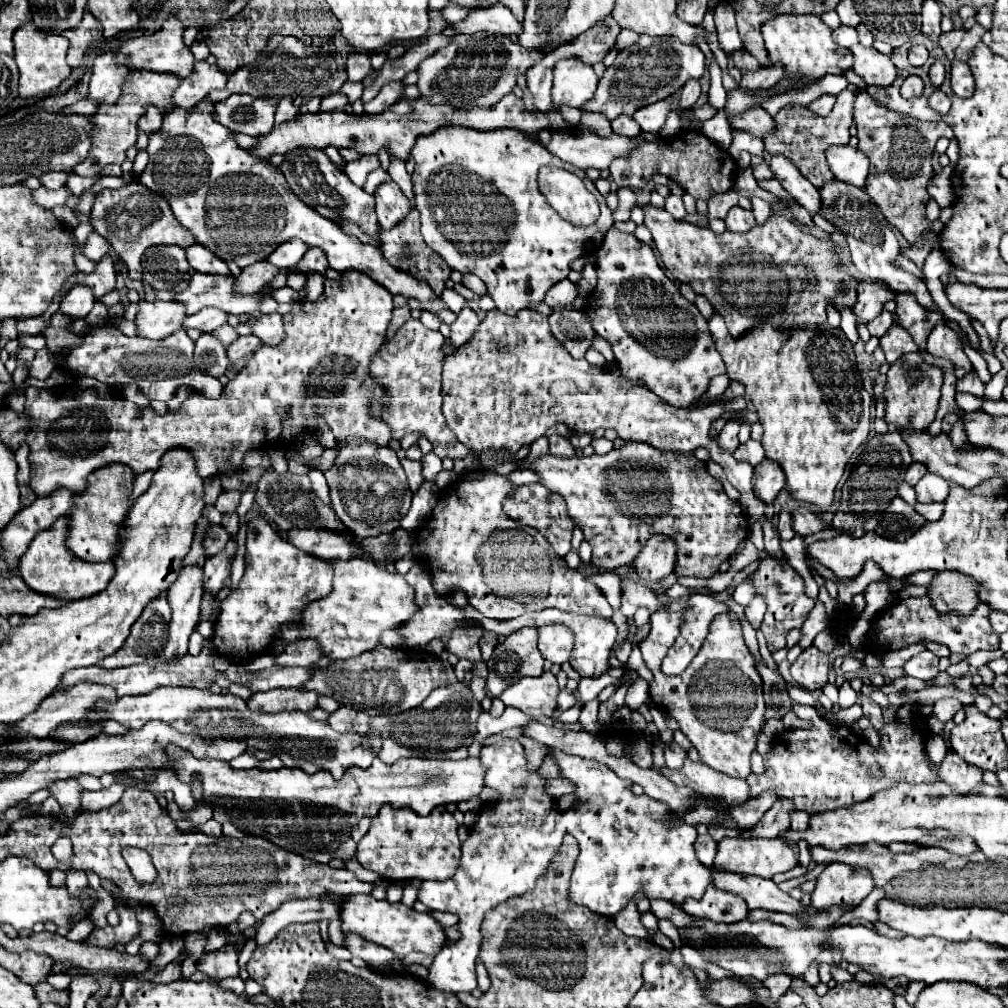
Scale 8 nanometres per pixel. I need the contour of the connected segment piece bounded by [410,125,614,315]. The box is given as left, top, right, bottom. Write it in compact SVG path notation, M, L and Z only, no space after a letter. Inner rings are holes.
M444 125L430 135L418 137L410 155L416 161L416 169L412 173L416 201L414 205L420 211L420 233L426 245L432 247L454 271L478 275L486 283L490 297L502 313L516 315L518 311L526 309L530 301L542 301L552 285L568 277L570 263L574 259L596 253L606 231L614 223L612 211L608 209L604 197L580 169L554 157L536 139L526 137L526 133L518 129L478 131L464 125ZM542 165L558 165L584 179L586 187L602 207L602 213L594 225L574 227L564 221L554 209L550 209L536 183L536 175Z

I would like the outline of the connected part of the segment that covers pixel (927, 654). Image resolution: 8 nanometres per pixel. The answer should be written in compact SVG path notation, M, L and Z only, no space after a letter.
M922 651L914 655L910 661L904 665L906 675L916 677L916 679L934 679L938 675L938 657L932 651Z

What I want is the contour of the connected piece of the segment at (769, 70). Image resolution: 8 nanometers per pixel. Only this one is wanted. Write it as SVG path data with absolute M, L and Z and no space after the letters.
M772 63L766 67L760 67L758 71L746 71L742 73L746 77L746 87L760 91L760 89L772 89L780 79L786 77L786 69L780 63Z

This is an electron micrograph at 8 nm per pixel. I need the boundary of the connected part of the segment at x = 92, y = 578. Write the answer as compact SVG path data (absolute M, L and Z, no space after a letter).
M60 517L54 521L54 525L42 533L38 533L28 551L20 557L20 577L26 581L26 585L34 587L36 591L44 591L46 595L54 595L60 599L82 599L82 597L92 597L106 589L106 585L112 581L116 567L114 563L88 563L80 557L76 557L68 547L66 547L66 537L68 537L68 517Z

